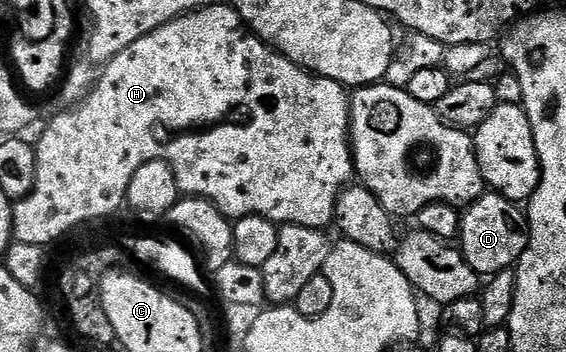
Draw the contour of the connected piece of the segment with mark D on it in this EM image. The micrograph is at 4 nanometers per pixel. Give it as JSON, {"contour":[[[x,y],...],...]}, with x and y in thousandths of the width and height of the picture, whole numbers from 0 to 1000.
{"contour":[[[862,545],[818,599],[809,668],[813,713],[846,784],[867,790],[890,767],[906,764],[924,727],[936,685],[935,628],[924,594],[920,602],[917,591],[913,577],[890,565],[880,548]]]}

